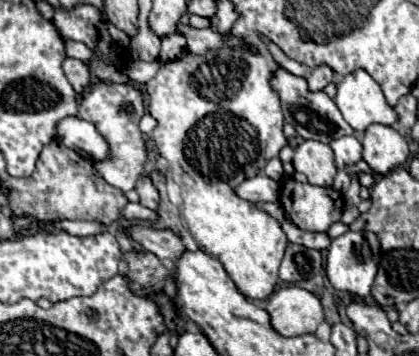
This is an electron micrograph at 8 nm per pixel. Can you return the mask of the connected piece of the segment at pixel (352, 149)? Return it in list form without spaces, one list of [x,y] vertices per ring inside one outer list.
[[[343,136],[343,138],[337,138],[335,142],[329,144],[331,150],[335,152],[335,164],[339,168],[345,168],[345,166],[353,166],[361,160],[361,152],[363,152],[363,146],[359,142],[357,136]]]

